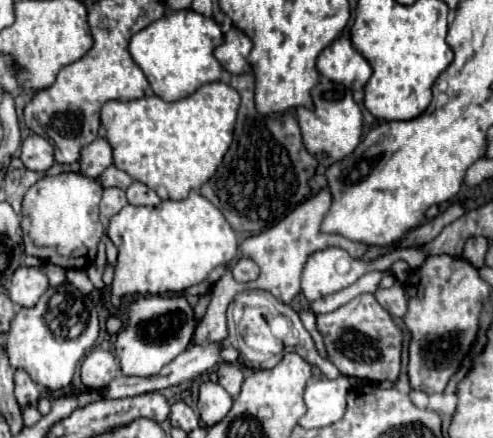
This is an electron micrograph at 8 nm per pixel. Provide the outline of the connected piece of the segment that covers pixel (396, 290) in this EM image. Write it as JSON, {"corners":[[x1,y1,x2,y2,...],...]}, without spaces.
{"corners":[[393,284,391,288,379,288,377,300,387,312,391,312,395,318,403,318,407,314,407,294,403,284]]}

